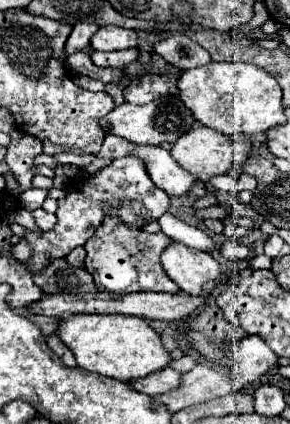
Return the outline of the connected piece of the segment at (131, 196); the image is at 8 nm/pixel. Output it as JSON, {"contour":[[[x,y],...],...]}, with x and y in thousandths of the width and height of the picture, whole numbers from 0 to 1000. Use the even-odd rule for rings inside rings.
{"contour":[[[438,366],[424,375],[397,375],[376,394],[355,394],[348,403],[334,403],[321,413],[314,432],[245,427],[238,460],[203,469],[197,531],[183,545],[169,545],[169,550],[93,545],[86,550],[93,568],[114,583],[114,606],[100,611],[107,634],[148,634],[148,625],[162,616],[176,616],[190,606],[224,606],[266,578],[293,578],[293,568],[328,550],[328,540],[341,535],[341,526],[369,507],[362,498],[348,498],[341,474],[376,474],[397,488],[397,498],[383,507],[417,512],[452,535],[493,535],[507,521],[548,517],[548,502],[562,502],[562,493],[583,493],[576,455],[562,455],[562,446],[548,446],[521,427],[521,417],[507,413],[507,389],[493,384],[493,375],[452,370],[452,366]],[[417,469],[431,469],[431,483],[410,479]]]}

